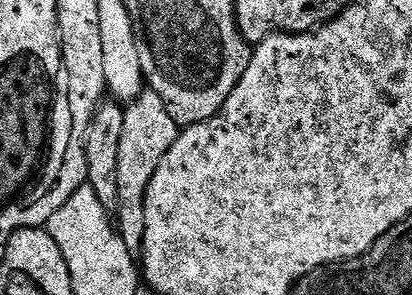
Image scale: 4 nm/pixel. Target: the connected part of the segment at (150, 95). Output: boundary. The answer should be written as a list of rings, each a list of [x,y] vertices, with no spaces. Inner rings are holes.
[[[149,87],[124,108],[123,114],[125,131],[121,131],[121,151],[117,155],[117,228],[125,247],[138,254],[145,239],[145,195],[149,191],[149,179],[153,179],[157,167],[161,167],[161,159],[165,159],[169,147],[179,138],[181,126],[169,115],[161,95]]]

